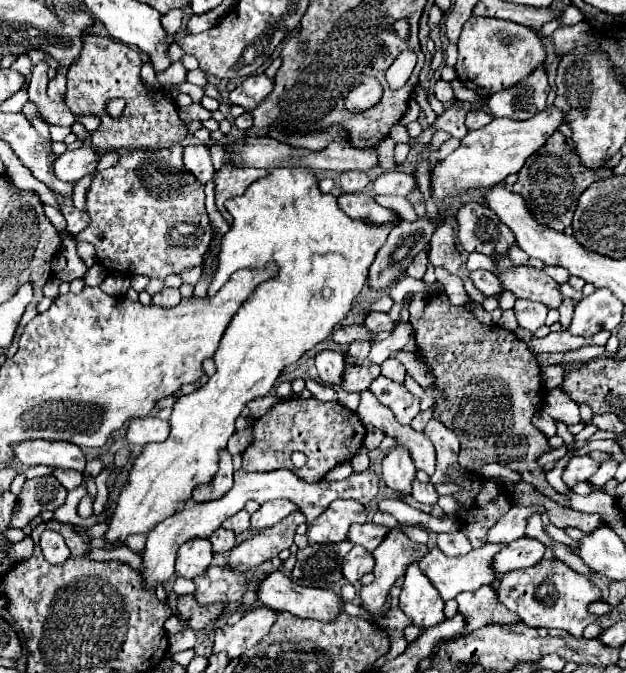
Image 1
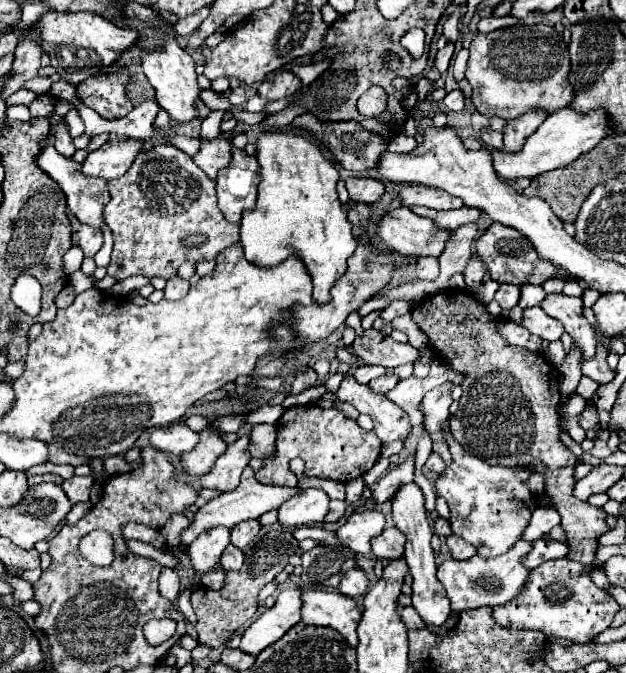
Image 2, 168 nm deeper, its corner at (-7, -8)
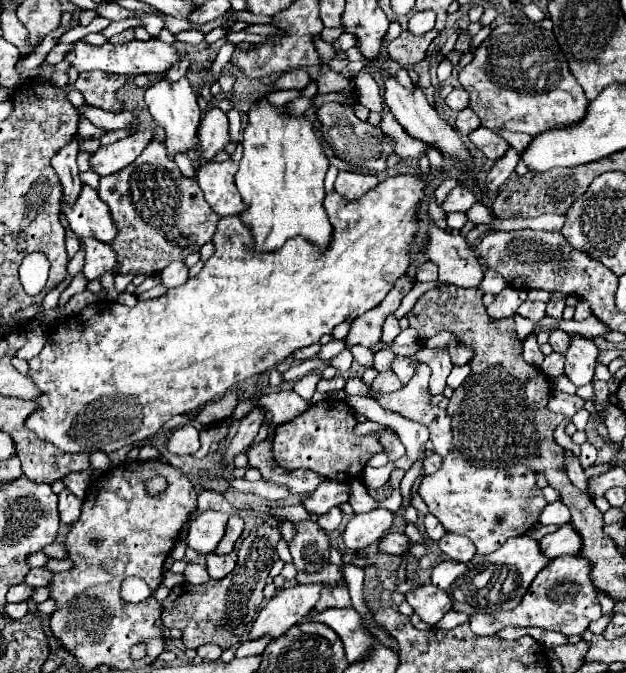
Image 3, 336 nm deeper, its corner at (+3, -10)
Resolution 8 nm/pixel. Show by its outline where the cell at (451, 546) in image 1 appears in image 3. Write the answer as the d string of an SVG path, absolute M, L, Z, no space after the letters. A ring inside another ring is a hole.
M445 534L439 540L439 548L455 562L469 562L475 554L473 542L469 542L465 536L457 536L457 534Z

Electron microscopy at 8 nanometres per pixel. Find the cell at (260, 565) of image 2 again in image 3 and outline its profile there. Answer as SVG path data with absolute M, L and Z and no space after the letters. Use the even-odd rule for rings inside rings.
M269 524L257 526L239 546L237 564L229 576L221 580L209 580L207 584L193 586L183 582L171 590L171 594L163 602L163 626L183 630L185 648L199 648L203 644L217 644L221 648L237 646L247 638L249 624L253 624L257 610L263 600L265 578L271 572L277 556L277 542L281 540L281 532L271 528Z

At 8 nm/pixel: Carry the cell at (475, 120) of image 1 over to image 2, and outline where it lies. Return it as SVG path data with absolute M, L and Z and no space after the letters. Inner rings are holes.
M483 128L481 140L483 140L489 148L495 148L495 150L501 150L501 148L503 148L503 134L501 134L501 132L495 132L495 130L491 130L491 128Z

